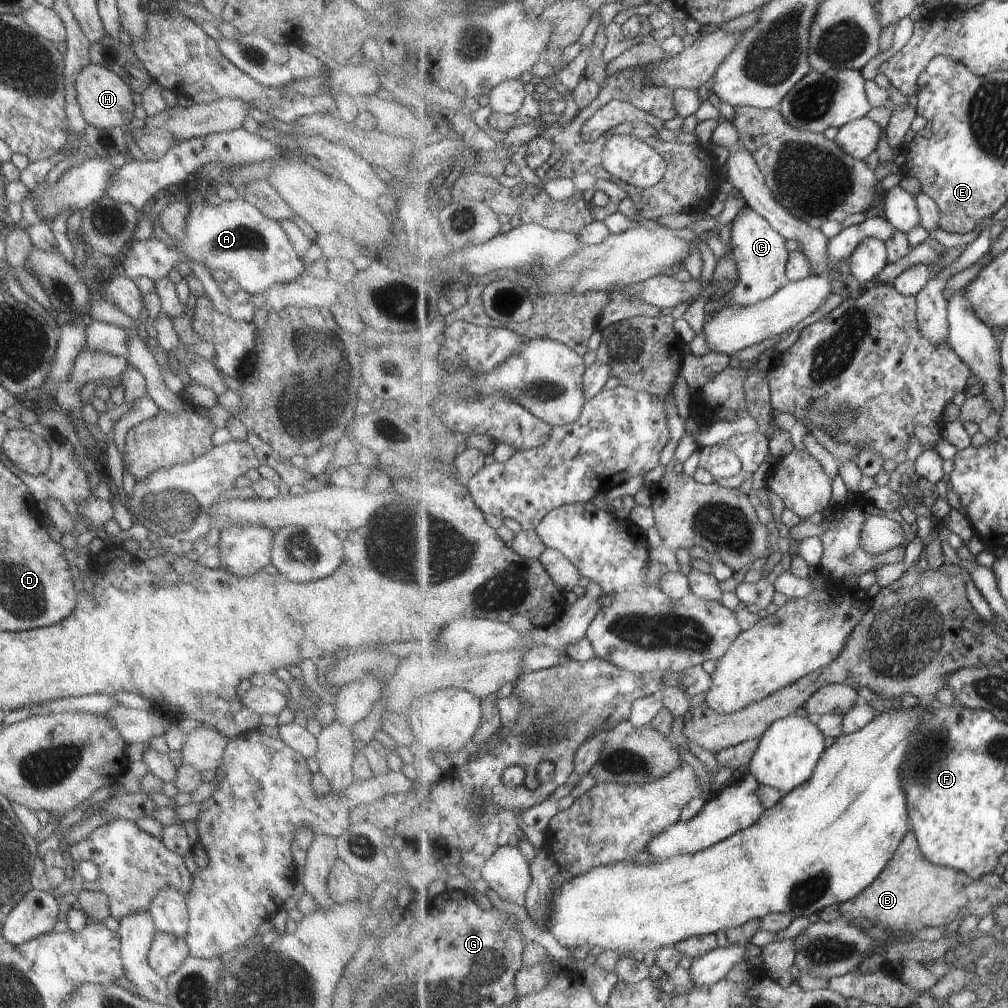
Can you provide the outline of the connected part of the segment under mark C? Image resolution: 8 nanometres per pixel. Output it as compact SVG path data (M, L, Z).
M744 205L730 224L730 246L736 261L738 283L719 297L716 301L708 301L705 313L721 310L722 307L752 305L773 296L781 287L787 285L786 266L790 255L787 250L787 239L771 226L771 223L751 207Z

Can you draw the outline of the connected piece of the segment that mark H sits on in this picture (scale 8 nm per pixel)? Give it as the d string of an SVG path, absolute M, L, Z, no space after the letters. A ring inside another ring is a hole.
M89 63L84 66L75 77L74 87L76 101L80 106L80 113L87 125L100 129L111 127L125 127L133 118L134 104L131 101L130 88L113 71L106 67Z

